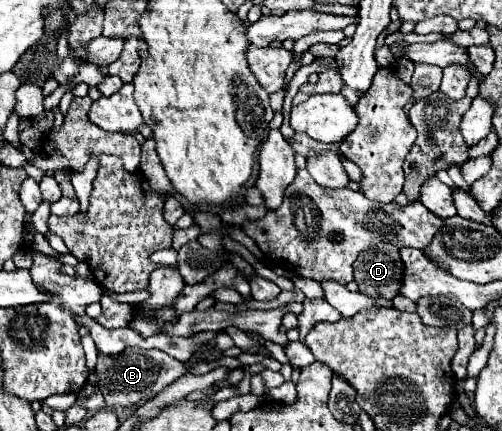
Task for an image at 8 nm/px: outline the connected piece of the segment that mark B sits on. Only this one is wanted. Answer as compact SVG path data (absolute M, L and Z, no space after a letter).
M127 347L119 355L99 355L97 357L97 383L95 387L103 393L107 409L127 409L137 407L153 399L161 389L171 385L181 375L189 373L189 365L173 359L159 349L139 349Z

